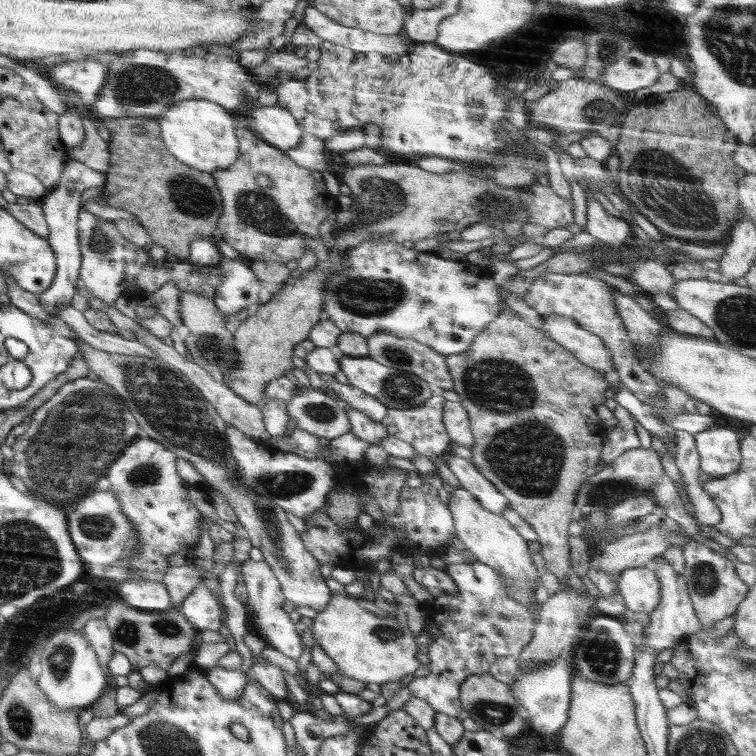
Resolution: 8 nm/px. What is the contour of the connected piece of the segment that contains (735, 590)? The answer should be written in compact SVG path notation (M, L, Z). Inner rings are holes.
M701 539L692 540L681 549L685 558L682 575L686 579L695 614L704 628L712 628L719 620L735 614L739 604L747 596L749 587L740 580L735 571L735 564L713 544L705 543Z

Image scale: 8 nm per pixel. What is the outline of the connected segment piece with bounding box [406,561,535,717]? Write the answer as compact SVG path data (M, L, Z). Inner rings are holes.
M475 561L447 565L445 571L458 586L458 592L448 594L448 596L434 597L429 605L423 605L425 612L423 630L432 637L427 646L422 644L422 656L425 658L427 667L422 673L414 676L413 681L408 683L406 688L413 692L414 697L425 700L431 707L434 707L437 713L457 717L464 713L459 701L459 688L462 681L472 675L488 673L490 664L502 656L517 657L534 634L535 620L533 612L524 603L516 602L516 599L506 594L505 578L491 566Z

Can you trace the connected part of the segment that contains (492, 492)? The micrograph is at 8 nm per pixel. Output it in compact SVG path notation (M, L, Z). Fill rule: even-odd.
M450 452L440 456L460 481L460 486L472 493L490 512L502 515L509 507L509 500L468 460Z

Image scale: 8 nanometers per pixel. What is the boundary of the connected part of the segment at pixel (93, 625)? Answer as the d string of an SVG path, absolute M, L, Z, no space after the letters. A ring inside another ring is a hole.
M99 617L86 621L82 632L98 655L98 660L107 676L106 687L114 685L113 675L107 669L107 664L115 650L113 649L111 630L107 627L104 618Z

